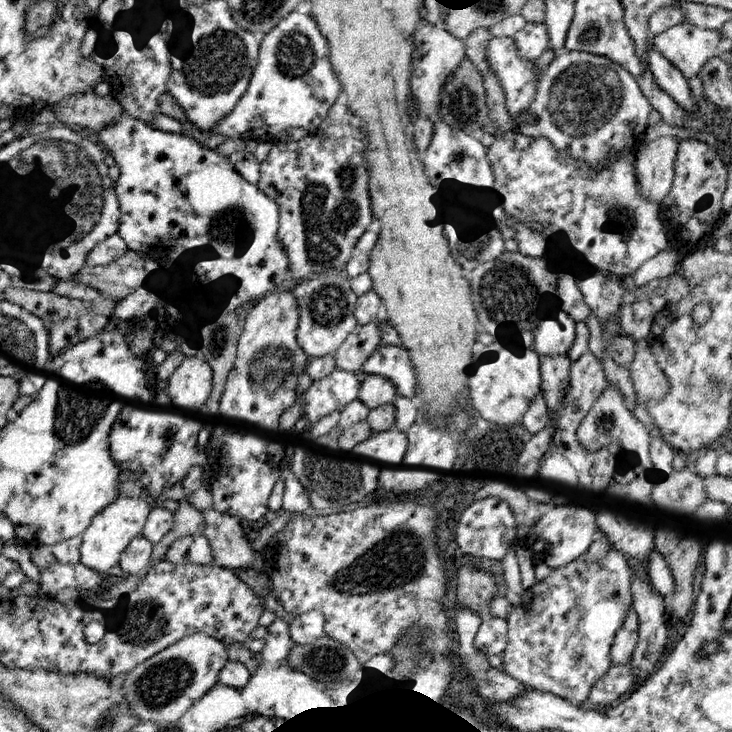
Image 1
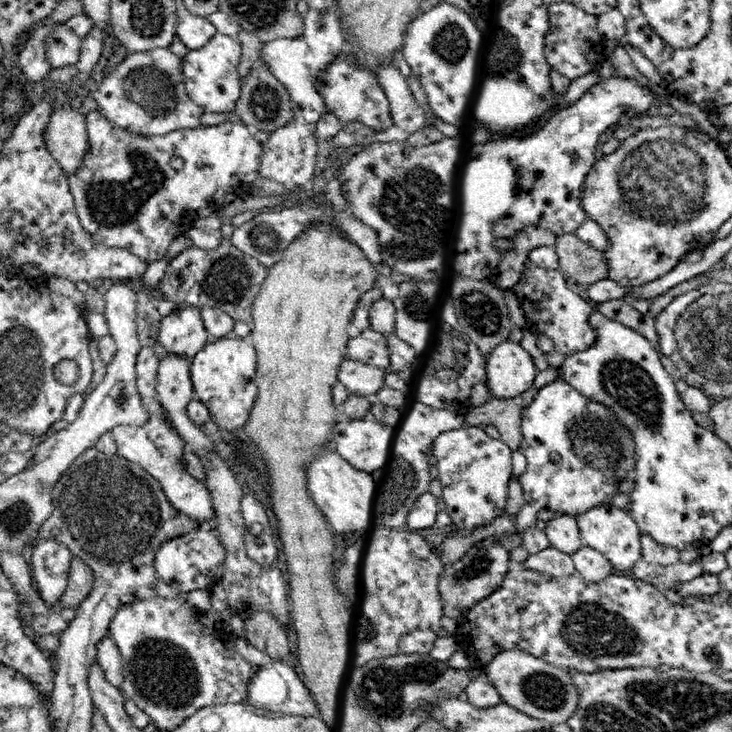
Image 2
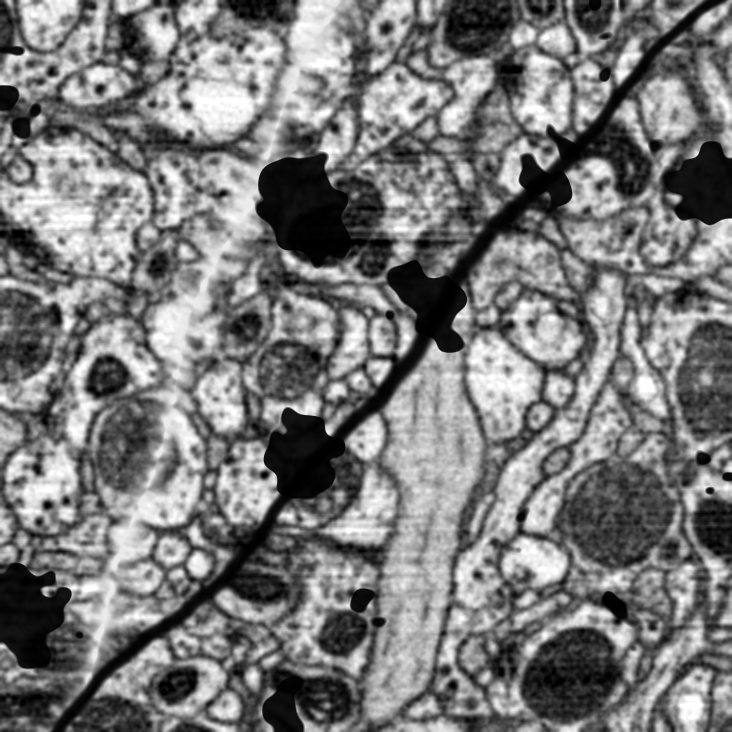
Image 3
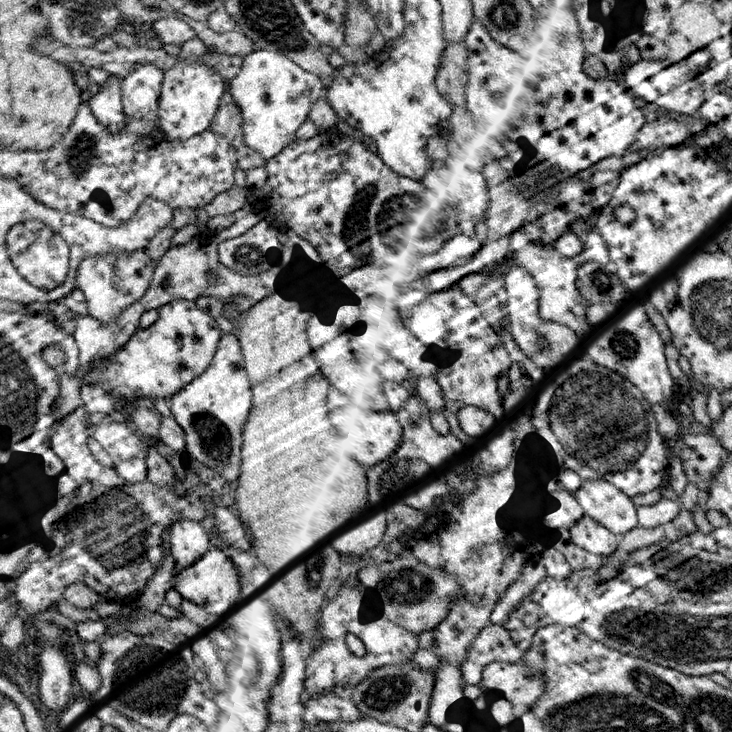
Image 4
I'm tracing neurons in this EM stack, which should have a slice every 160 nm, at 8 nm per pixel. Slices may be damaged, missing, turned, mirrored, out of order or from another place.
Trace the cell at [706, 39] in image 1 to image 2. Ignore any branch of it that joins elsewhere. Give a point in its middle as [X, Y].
[67, 47]

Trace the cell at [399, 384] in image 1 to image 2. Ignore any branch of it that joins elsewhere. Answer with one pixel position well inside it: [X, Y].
[371, 347]

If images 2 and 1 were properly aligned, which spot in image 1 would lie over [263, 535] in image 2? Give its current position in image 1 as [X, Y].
[482, 516]

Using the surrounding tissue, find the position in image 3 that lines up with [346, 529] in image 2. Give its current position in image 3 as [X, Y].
[385, 523]

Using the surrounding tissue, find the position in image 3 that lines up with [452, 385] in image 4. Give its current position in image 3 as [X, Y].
[301, 395]

